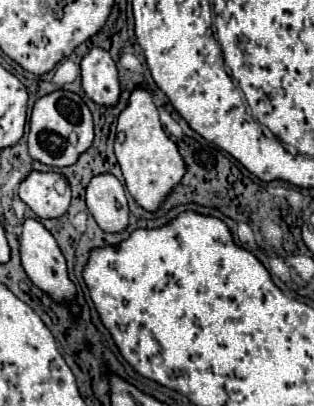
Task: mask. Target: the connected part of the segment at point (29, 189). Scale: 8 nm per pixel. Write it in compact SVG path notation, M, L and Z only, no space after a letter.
M32 171L20 183L18 195L40 219L62 217L70 207L70 185L54 171Z

